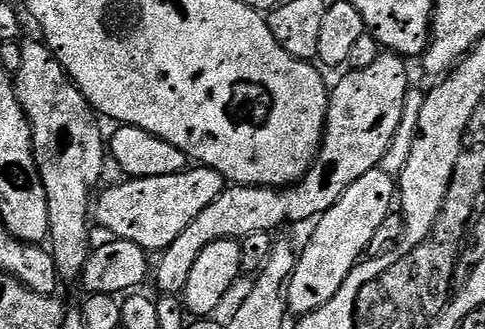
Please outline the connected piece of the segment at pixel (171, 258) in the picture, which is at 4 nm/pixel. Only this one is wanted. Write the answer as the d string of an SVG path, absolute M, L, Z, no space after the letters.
M382 52L370 68L349 69L348 74L337 80L336 86L334 82L328 95L328 115L320 153L304 177L293 185L279 188L229 185L214 204L202 208L201 214L182 231L182 236L178 236L174 244L159 251L160 263L154 266L159 293L164 296L183 295L198 255L205 248L210 248L214 240L243 240L254 232L276 232L283 222L311 223L317 216L325 214L339 200L342 192L354 184L354 180L377 169L402 124L410 89L407 65L409 63L401 55Z

